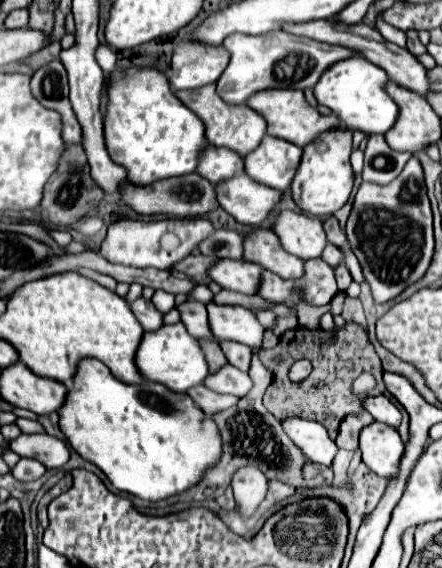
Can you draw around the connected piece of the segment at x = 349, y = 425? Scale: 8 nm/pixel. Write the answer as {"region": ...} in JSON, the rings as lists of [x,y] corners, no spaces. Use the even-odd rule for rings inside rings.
{"region":[[[363,412],[363,414],[357,414],[357,416],[347,416],[343,422],[341,422],[341,428],[339,428],[339,436],[337,436],[337,446],[343,448],[343,450],[351,450],[351,452],[357,452],[359,450],[359,432],[373,424],[373,416],[369,416],[369,412]]]}

